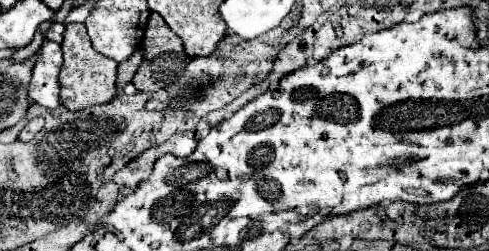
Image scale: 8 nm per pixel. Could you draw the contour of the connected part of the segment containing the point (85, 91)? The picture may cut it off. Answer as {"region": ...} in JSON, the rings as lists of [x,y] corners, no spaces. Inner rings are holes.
{"region":[[[71,23],[63,33],[63,67],[59,71],[59,97],[61,105],[69,111],[81,111],[89,105],[103,105],[117,97],[117,63],[93,51],[85,23]]]}

